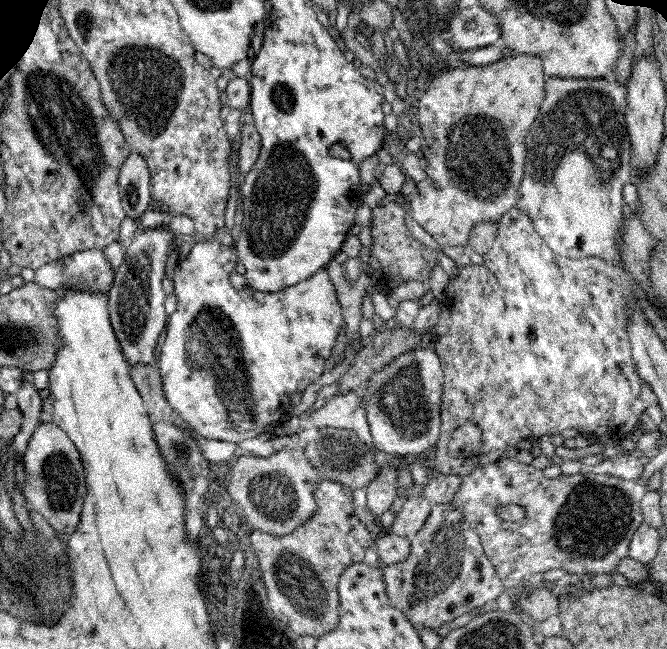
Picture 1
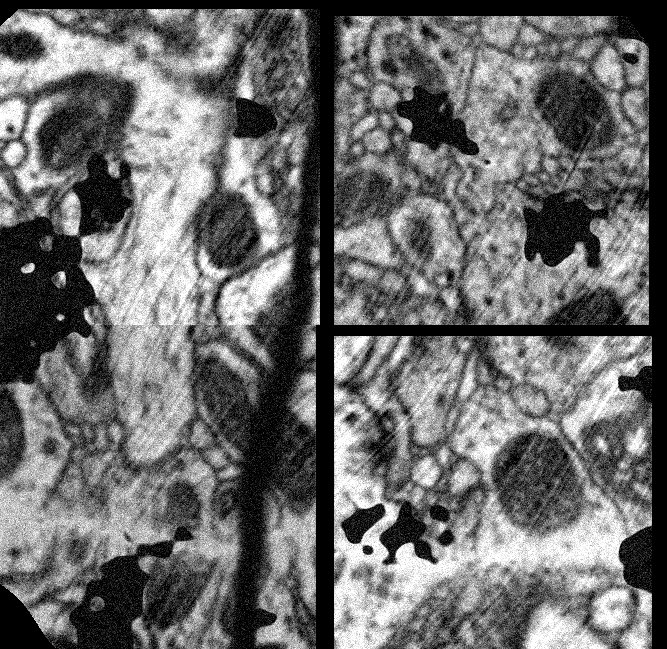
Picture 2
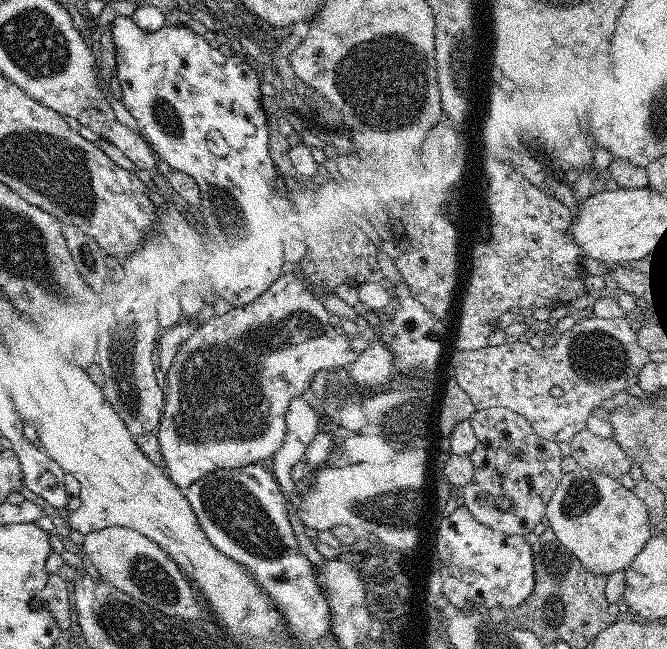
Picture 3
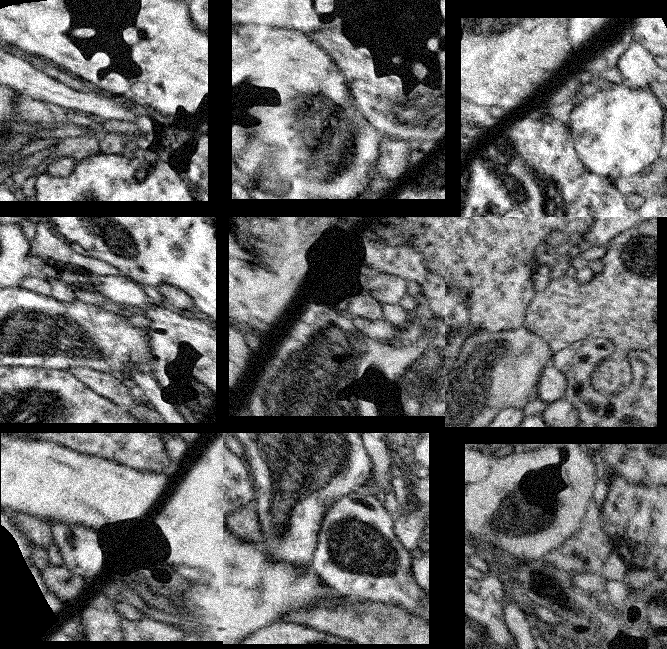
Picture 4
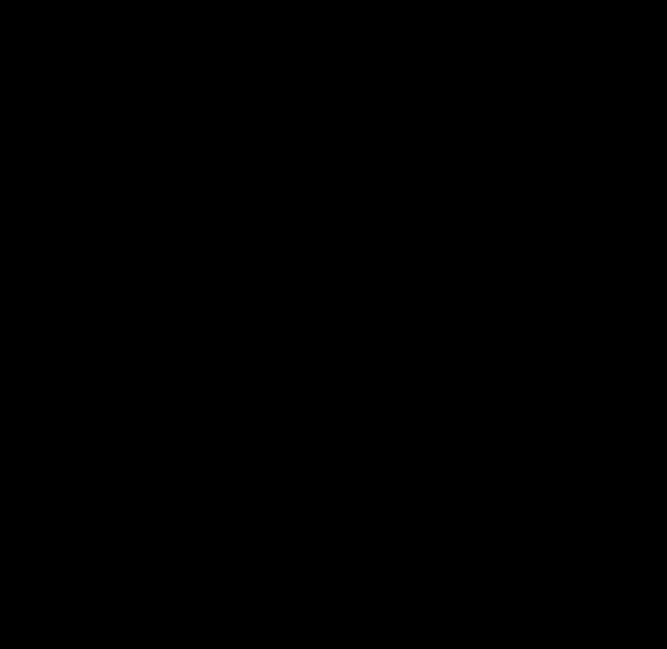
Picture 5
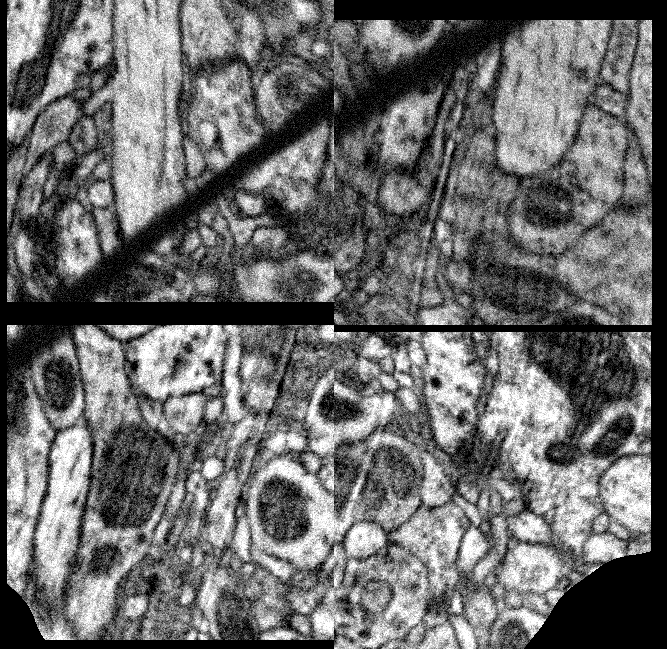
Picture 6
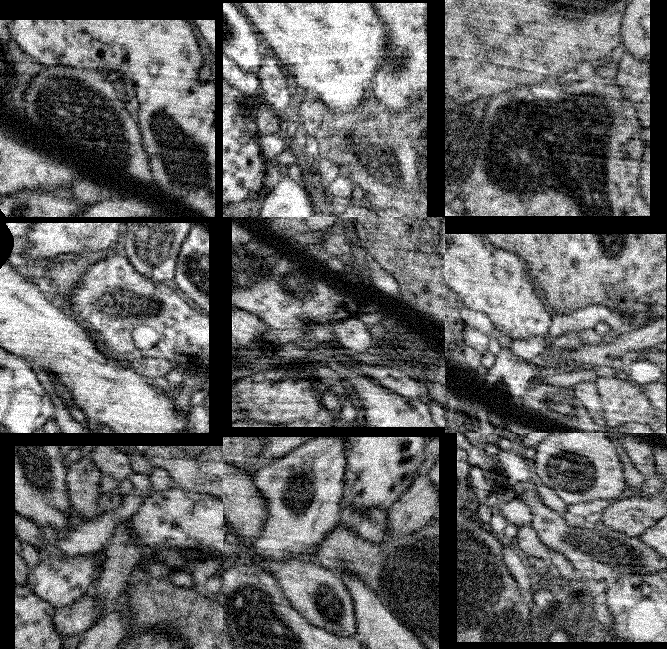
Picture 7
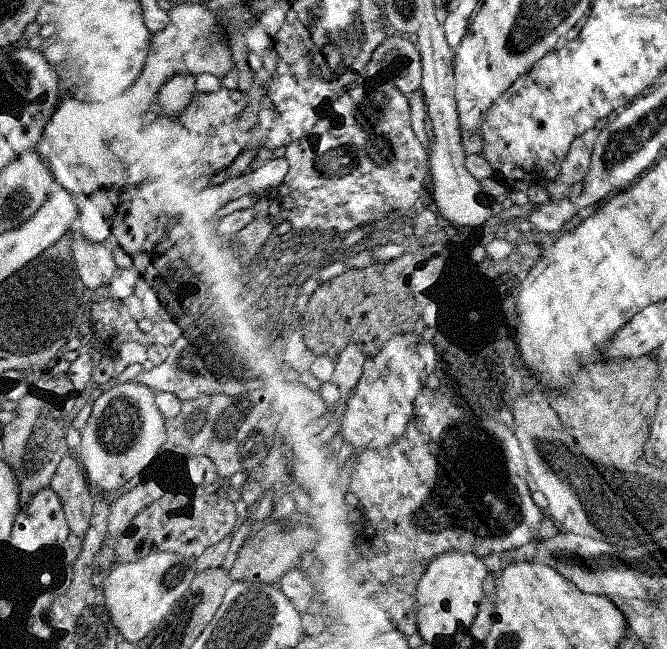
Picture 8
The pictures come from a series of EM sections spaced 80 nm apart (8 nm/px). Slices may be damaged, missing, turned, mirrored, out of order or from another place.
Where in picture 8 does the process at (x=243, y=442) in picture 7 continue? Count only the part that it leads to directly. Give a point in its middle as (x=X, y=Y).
(x=178, y=90)

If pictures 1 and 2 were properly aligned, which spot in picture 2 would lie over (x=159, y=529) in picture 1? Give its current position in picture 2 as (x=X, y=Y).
(x=209, y=158)

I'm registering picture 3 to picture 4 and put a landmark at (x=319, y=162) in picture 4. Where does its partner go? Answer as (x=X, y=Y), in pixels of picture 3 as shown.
(x=379, y=103)

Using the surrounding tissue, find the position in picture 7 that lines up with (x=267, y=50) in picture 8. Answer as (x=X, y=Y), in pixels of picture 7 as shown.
(x=149, y=371)

